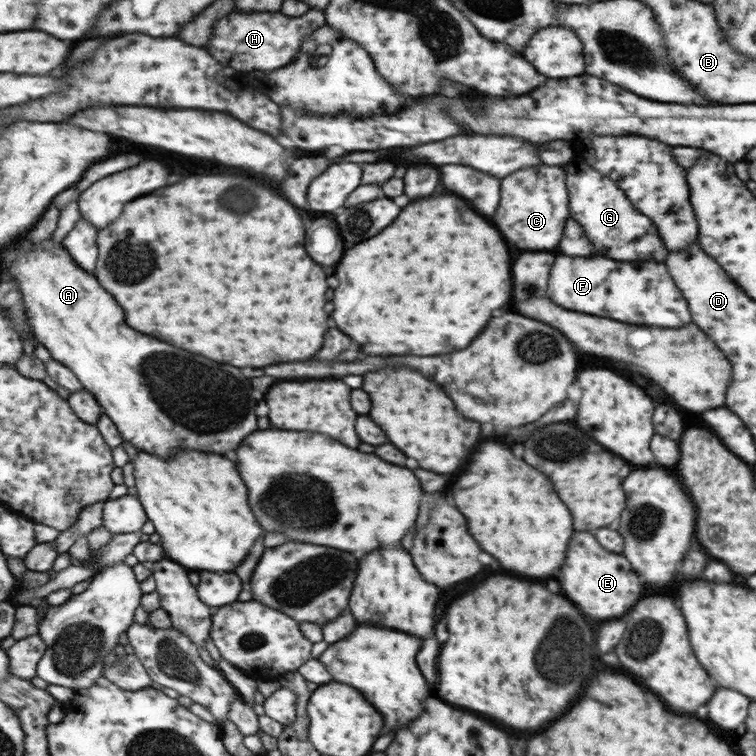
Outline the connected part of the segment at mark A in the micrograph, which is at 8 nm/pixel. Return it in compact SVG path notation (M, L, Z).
M43 242L31 252L11 246L3 254L3 262L9 272L7 276L17 281L23 291L25 312L39 342L49 350L52 358L65 364L79 377L84 388L92 392L105 408L104 413L116 424L124 440L137 450L161 456L163 460L177 456L177 448L179 452L197 448L199 452L225 456L229 450L237 450L247 434L257 430L253 414L255 400L247 396L251 388L241 370L133 330L125 322L125 312L117 300L95 276L81 270L61 242Z

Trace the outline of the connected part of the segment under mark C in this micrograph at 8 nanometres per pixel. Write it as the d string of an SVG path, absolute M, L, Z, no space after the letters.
M531 166L525 170L515 170L513 174L509 174L509 178L501 180L501 188L499 188L499 206L493 214L493 224L497 226L497 230L501 230L501 234L505 234L505 240L511 242L513 246L521 248L521 250L549 250L555 248L557 242L561 240L561 232L565 218L567 218L567 192L565 190L565 180L563 180L563 171L561 167L555 166Z

